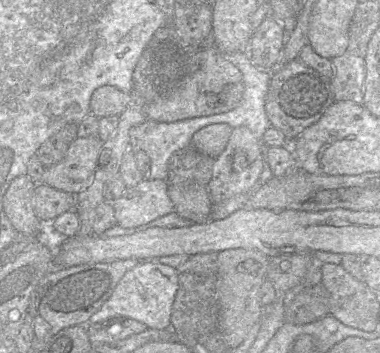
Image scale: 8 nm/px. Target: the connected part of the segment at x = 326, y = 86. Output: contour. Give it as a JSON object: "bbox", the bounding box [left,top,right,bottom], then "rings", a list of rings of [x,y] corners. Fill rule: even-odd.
{"bbox":[265,58,335,140],"rings":[[[299,58],[280,64],[272,74],[265,109],[271,126],[296,140],[307,128],[317,123],[335,102],[331,78],[321,75]]]}

